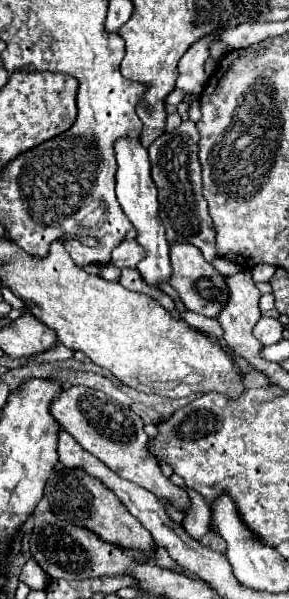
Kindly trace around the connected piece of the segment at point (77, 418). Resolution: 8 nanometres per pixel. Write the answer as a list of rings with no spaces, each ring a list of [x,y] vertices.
[[[77,384],[77,386],[71,386],[69,390],[61,392],[61,396],[57,396],[53,400],[51,414],[61,424],[63,430],[67,430],[85,450],[95,454],[113,472],[117,472],[117,476],[139,484],[141,488],[149,490],[157,498],[167,500],[179,512],[187,514],[187,510],[191,506],[187,492],[163,476],[157,456],[149,450],[149,436],[143,430],[143,420],[131,408],[119,406],[117,400],[109,398],[107,394],[103,394],[99,390]]]

